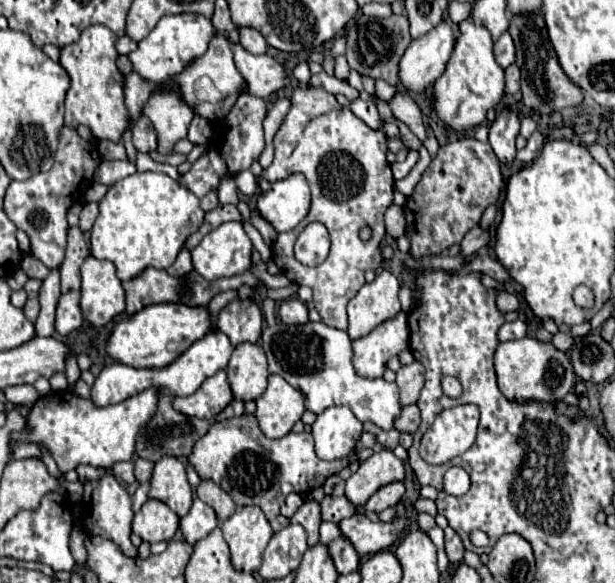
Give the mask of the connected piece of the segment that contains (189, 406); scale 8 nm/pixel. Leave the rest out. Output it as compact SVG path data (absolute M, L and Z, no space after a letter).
M217 371L213 377L209 377L193 395L187 397L175 397L173 405L175 411L199 417L199 419L215 419L229 403L233 401L233 393L227 383L225 371Z

